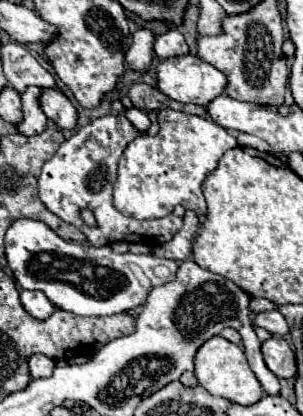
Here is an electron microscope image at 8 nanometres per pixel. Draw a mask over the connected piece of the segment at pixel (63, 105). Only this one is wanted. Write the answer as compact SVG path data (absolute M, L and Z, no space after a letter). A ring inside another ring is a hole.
M43 89L41 107L59 129L73 129L77 125L77 111L59 89Z

